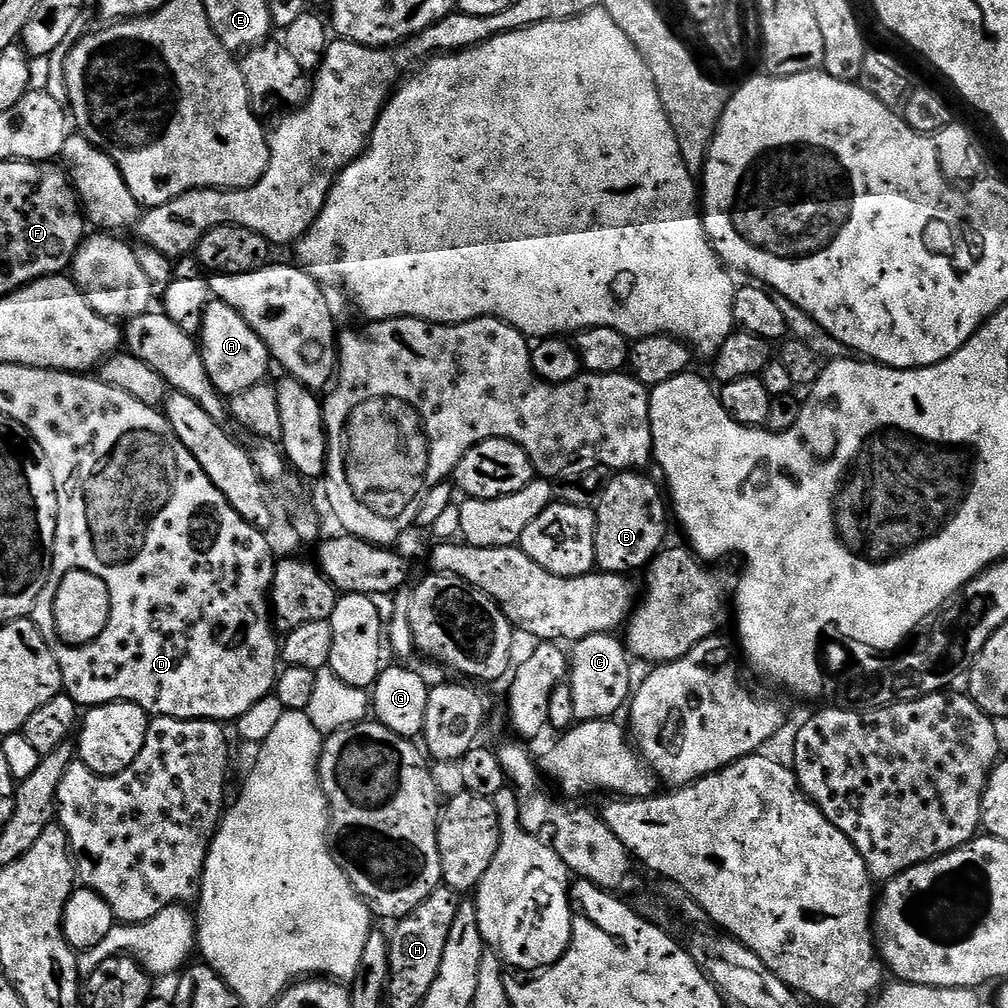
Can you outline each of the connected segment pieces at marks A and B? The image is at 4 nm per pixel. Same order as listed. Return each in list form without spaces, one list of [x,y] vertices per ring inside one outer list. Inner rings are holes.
[[[209,299],[204,311],[204,325],[198,333],[198,343],[202,362],[206,362],[206,374],[210,374],[210,382],[220,391],[220,395],[230,398],[242,390],[250,390],[250,386],[261,383],[268,372],[270,357],[268,347],[250,330],[248,323],[226,302]]]
[[[620,470],[613,475],[610,486],[595,505],[596,514],[596,568],[602,572],[633,574],[647,569],[653,556],[665,547],[668,516],[664,513],[666,496],[660,488],[640,470]]]

